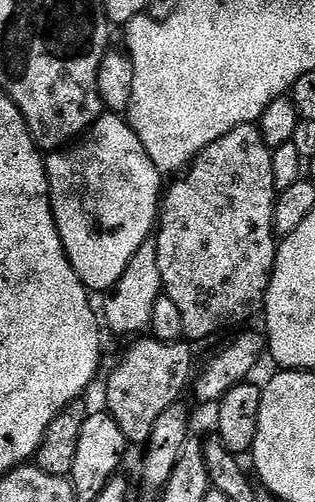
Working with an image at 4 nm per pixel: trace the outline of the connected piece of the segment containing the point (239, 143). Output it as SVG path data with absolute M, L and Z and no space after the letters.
M243 124L237 128L232 128L230 134L218 138L218 142L206 146L197 154L183 176L184 180L174 181L169 188L167 185L158 205L158 227L154 232L154 242L156 240L154 259L160 275L160 287L163 295L168 296L170 302L174 302L174 306L178 308L178 314L182 320L181 333L185 337L189 336L189 338L187 337L189 341L204 340L207 336L222 331L223 328L232 328L235 324L246 323L255 312L257 315L264 307L264 293L268 291L268 283L272 280L272 267L276 264L278 251L278 240L272 237L272 232L274 233L272 211L276 205L278 189L272 183L272 152L268 145L264 143L264 139L260 135L260 129L256 124Z

